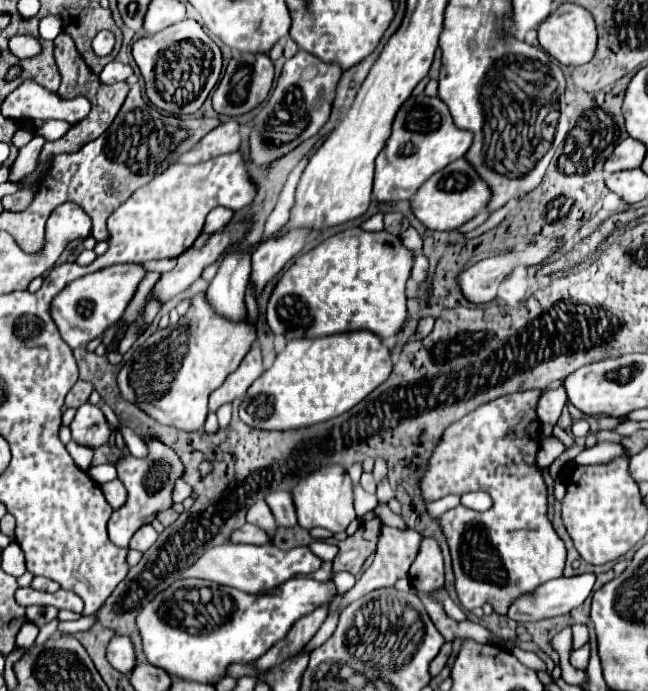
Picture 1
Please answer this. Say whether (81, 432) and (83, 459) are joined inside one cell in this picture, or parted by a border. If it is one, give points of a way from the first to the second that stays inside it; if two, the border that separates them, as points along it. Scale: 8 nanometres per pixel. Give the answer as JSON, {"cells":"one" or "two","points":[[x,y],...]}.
{"cells":"two","points":[[72,441],[76,442],[76,444],[80,444],[80,446],[87,446],[88,448],[92,448],[92,450],[94,451]]}

